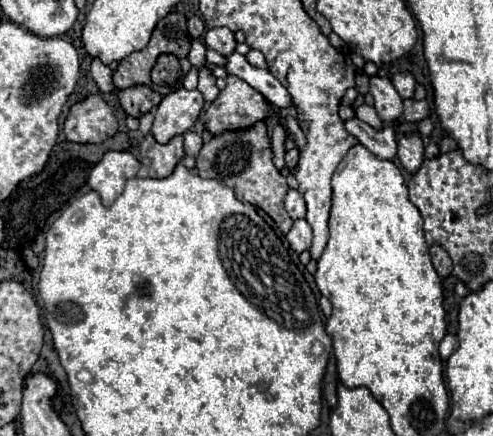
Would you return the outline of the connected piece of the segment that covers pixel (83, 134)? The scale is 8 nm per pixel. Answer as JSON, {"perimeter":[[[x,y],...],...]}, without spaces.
{"perimeter":[[[89,96],[85,102],[77,102],[71,108],[63,128],[69,142],[99,144],[115,136],[119,124],[101,96]]]}

